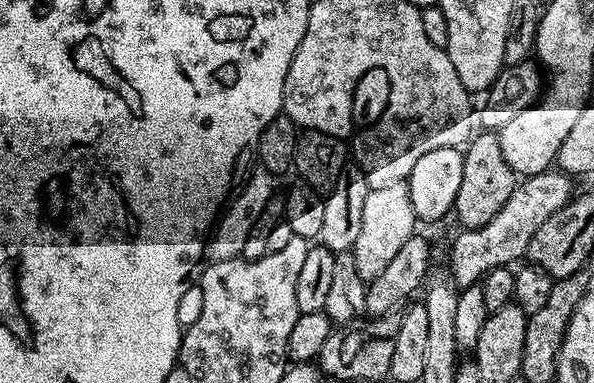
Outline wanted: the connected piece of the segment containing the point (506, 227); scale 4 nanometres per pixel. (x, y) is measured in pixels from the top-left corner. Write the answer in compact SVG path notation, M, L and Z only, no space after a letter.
M561 171L523 177L512 191L508 203L504 203L504 207L500 207L500 212L492 218L492 223L484 223L484 227L475 229L462 229L450 247L449 276L453 284L459 290L467 289L479 284L488 275L488 271L521 262L532 243L532 235L540 231L548 215L556 215L556 211L569 203L572 196L570 181L571 178Z

